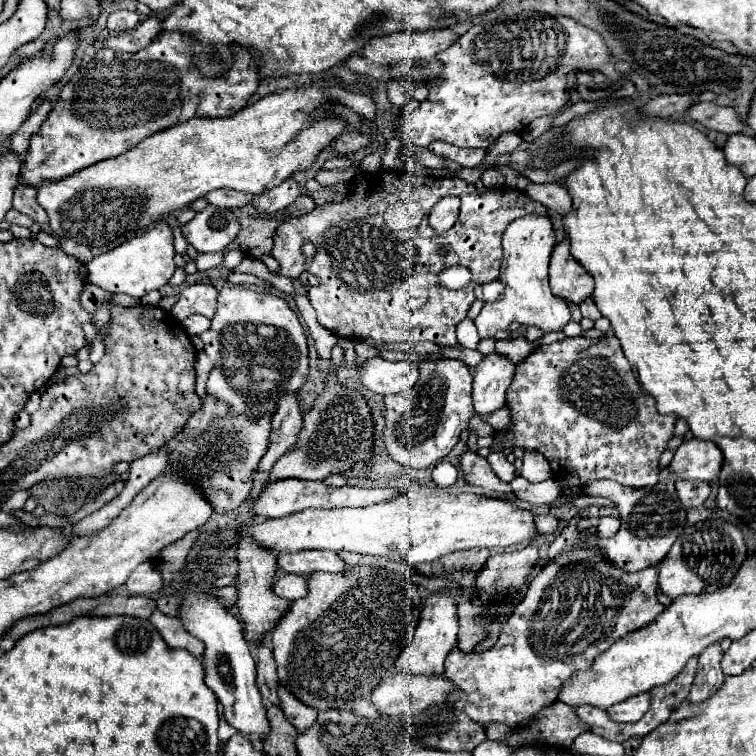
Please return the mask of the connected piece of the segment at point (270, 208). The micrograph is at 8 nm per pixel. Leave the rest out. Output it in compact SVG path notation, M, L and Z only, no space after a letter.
M286 178L280 186L266 190L264 194L256 194L252 198L252 206L262 214L274 214L290 206L302 194L300 184L294 178Z

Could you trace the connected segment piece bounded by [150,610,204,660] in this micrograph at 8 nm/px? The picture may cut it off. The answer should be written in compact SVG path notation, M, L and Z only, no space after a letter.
M156 610L156 612L152 614L150 622L158 628L158 632L162 634L162 638L164 638L164 642L166 642L168 646L172 646L172 648L184 648L184 650L188 650L192 656L196 656L198 660L202 660L204 644L202 644L196 636L192 636L192 634L188 634L188 632L184 630L180 618L172 618L172 616L166 616L166 614L162 614L160 610Z

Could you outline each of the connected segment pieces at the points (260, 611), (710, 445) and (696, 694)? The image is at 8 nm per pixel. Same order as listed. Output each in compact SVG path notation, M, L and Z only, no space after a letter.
M240 538L238 562L240 568L238 568L238 582L236 582L236 590L238 590L236 606L244 624L244 632L256 644L260 642L260 638L266 638L276 628L276 622L280 622L280 618L288 612L290 602L286 598L276 596L272 590L272 578L278 568L276 554L262 550L260 546L256 546L256 542L252 542L252 538Z
M690 438L674 454L670 462L670 478L698 478L698 480L716 480L722 468L720 448L710 440Z
M712 644L704 650L704 654L700 654L698 672L696 672L692 690L686 698L690 704L706 702L712 694L716 694L716 690L720 690L720 686L724 682L720 660L722 660L720 644Z

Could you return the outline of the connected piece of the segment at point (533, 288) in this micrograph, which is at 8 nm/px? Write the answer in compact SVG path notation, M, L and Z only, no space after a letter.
M536 214L516 218L504 230L502 248L504 248L504 258L502 258L502 268L500 268L500 282L504 284L504 294L496 302L484 302L478 318L474 320L480 338L492 338L498 330L508 330L512 324L536 326L542 332L564 330L564 326L570 322L570 308L564 300L556 298L548 286L548 262L550 262L550 254L554 248L554 230L552 230L550 218L548 216L536 216Z

